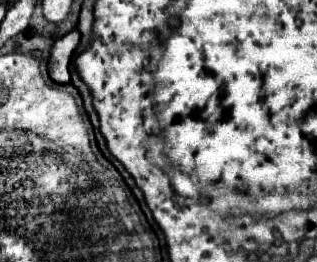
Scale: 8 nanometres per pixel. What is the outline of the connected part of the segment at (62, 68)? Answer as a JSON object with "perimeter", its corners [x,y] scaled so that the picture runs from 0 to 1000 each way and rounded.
{"perimeter":[[[230,115],[174,160],[155,221],[155,290],[174,313],[186,321],[224,313],[224,221],[237,183],[249,176],[249,153],[256,153],[249,115]]]}

